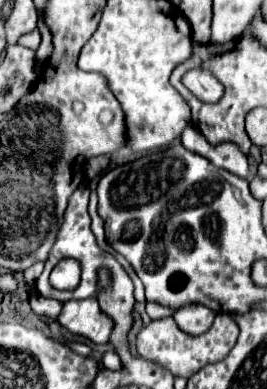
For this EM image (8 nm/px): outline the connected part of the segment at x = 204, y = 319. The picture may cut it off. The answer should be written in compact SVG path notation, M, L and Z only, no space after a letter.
M186 306L182 310L178 310L174 314L174 320L176 324L186 332L186 334L194 334L194 336L200 336L204 334L212 322L216 318L216 312L204 308L204 306Z

